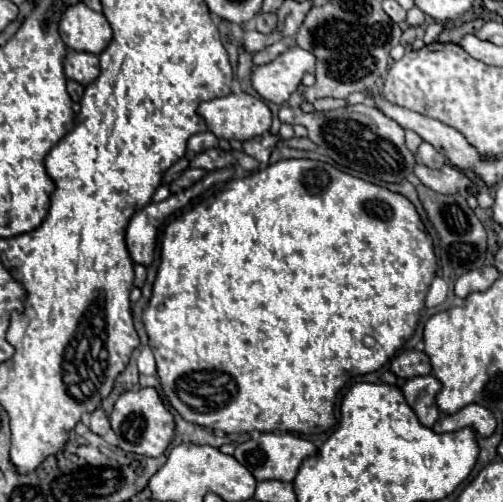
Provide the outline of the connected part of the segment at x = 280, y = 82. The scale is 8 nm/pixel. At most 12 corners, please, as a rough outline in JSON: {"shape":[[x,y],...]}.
{"shape":[[292,47],[256,67],[260,97],[282,105],[314,73],[310,51]]}

